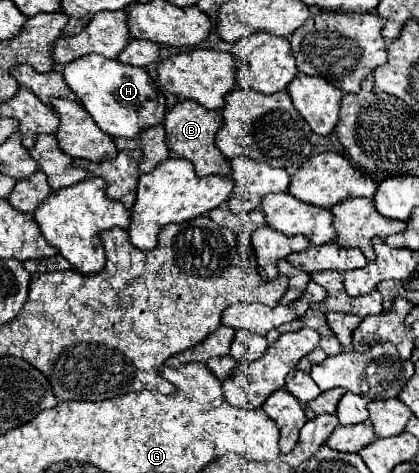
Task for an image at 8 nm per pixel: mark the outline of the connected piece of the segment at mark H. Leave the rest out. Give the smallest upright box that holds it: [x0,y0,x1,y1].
[64,55,164,139]

